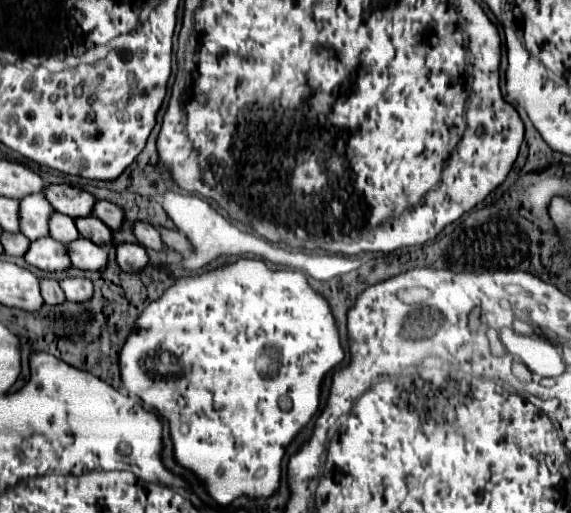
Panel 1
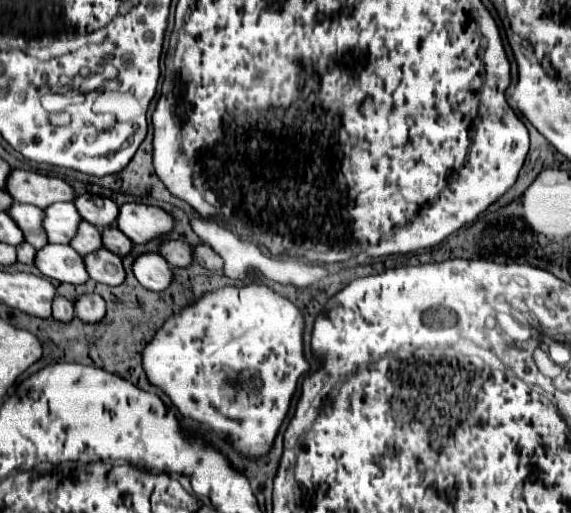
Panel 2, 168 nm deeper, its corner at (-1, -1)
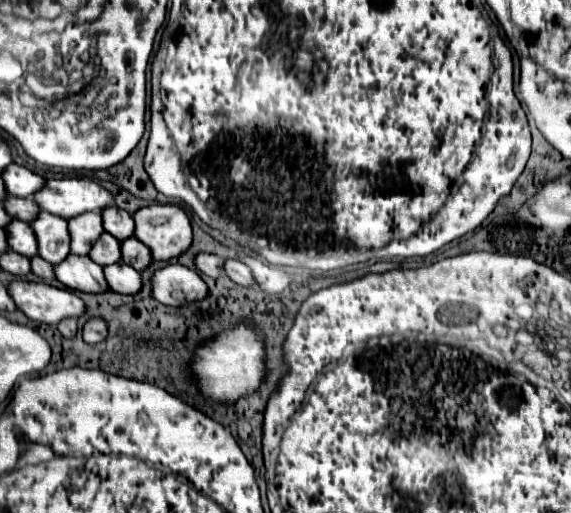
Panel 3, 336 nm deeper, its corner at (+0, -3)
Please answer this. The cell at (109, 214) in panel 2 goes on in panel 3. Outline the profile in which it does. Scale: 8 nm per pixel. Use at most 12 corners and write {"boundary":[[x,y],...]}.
{"boundary":[[104,209],[104,229],[118,241],[134,235],[134,217],[124,209]]}

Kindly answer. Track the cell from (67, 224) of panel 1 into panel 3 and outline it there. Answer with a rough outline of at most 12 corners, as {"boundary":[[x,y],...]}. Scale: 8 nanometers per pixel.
{"boundary":[[110,233],[94,243],[90,259],[102,267],[122,261],[120,241]]}

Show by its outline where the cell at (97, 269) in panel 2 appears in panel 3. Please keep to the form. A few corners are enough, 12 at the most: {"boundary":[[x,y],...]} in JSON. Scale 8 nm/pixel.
{"boundary":[[126,263],[104,267],[114,293],[136,295],[140,273]]}

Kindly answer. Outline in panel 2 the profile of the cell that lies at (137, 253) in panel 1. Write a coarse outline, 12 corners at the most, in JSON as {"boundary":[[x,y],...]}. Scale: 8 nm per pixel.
{"boundary":[[141,253],[133,275],[155,293],[171,283],[169,263],[159,253]]}

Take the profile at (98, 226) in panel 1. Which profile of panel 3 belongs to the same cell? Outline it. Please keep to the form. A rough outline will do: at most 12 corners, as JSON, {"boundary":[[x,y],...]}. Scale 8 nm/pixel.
{"boundary":[[136,237],[122,241],[122,261],[144,271],[154,259]]}

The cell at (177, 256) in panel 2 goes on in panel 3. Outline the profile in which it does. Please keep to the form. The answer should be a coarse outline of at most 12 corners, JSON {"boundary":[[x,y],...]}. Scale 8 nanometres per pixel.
{"boundary":[[210,253],[196,257],[196,267],[208,277],[224,275],[224,259]]}

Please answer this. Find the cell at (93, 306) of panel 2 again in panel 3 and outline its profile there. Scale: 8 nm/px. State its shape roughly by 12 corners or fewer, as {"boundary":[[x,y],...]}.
{"boundary":[[90,319],[84,329],[84,341],[102,343],[108,335],[104,319]]}

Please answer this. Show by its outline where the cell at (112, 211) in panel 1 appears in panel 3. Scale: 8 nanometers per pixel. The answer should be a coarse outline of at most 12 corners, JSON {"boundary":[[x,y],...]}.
{"boundary":[[178,205],[134,213],[136,237],[156,261],[192,245],[192,225]]}

